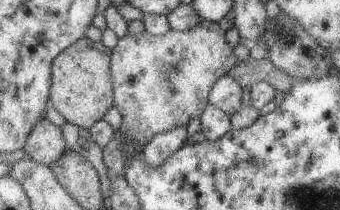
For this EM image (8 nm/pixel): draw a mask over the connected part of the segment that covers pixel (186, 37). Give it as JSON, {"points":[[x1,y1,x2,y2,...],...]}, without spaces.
{"points":[[201,20,189,31,168,30,159,36,145,31,129,33,118,39,117,45,110,50,110,59,112,106,121,116,121,125,111,137,111,142,101,148,108,178,123,176,127,143,121,143,121,140,139,142,139,147,131,147,131,151,139,153,155,133,169,131,177,125,186,127,189,119,199,117,208,105,211,85,228,74,236,63,218,23,206,20]]}

